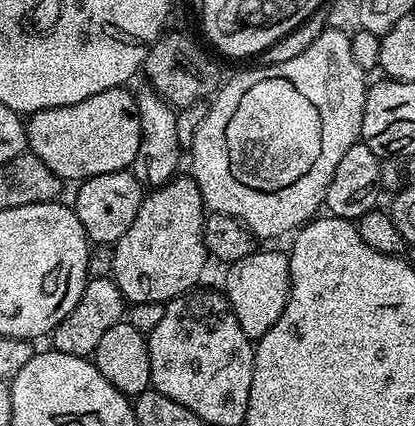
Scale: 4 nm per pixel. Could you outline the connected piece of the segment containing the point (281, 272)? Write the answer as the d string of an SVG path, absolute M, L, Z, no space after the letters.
M256 250L241 262L230 265L226 269L227 288L225 295L233 314L237 314L237 322L241 322L241 330L245 330L247 337L253 342L266 334L269 326L281 318L285 310L285 302L291 293L291 271L289 259L279 252L263 252Z

